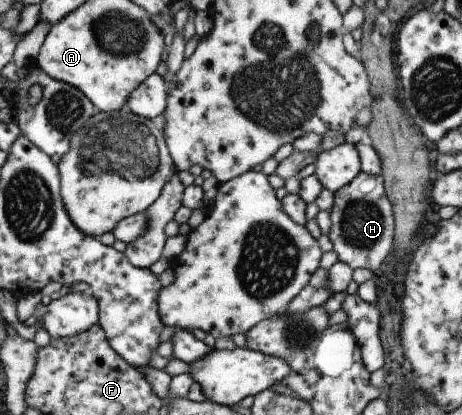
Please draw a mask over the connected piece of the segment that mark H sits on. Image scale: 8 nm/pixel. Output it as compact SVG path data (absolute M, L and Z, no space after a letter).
M362 172L356 174L349 184L333 194L328 214L330 228L326 236L338 262L344 262L351 271L356 268L377 270L391 251L394 233L391 205L385 196L381 176Z

